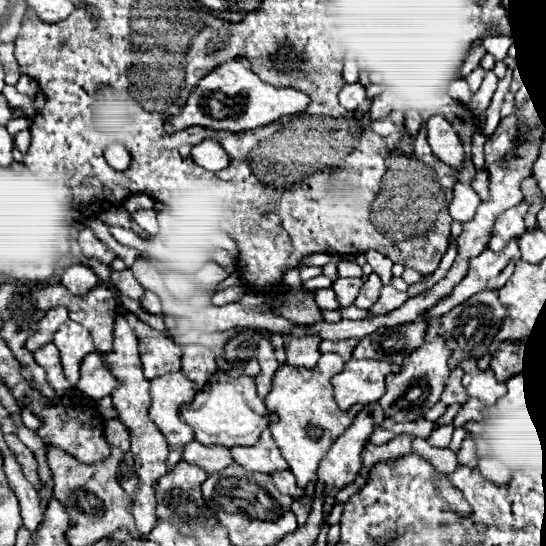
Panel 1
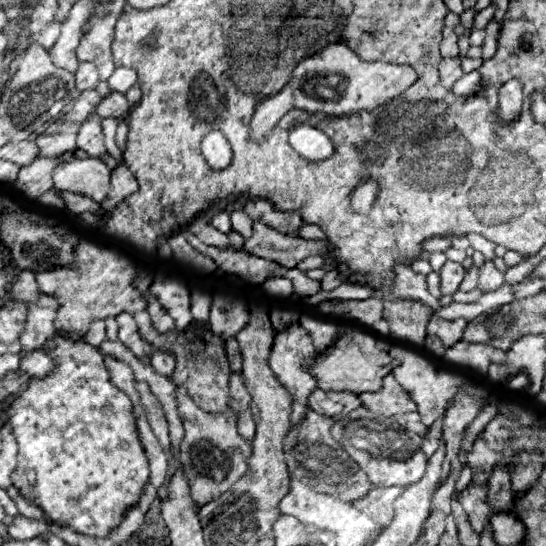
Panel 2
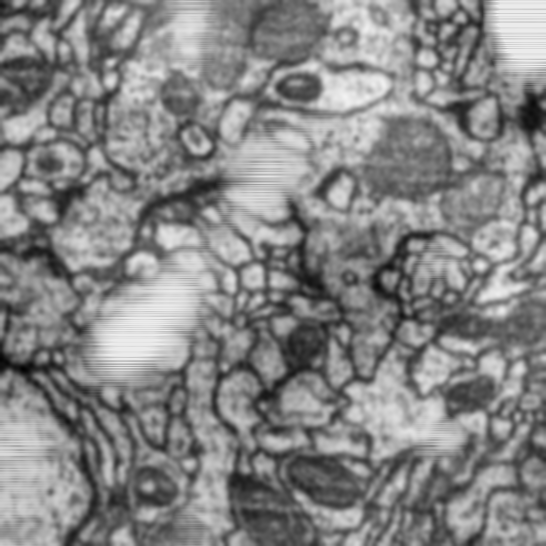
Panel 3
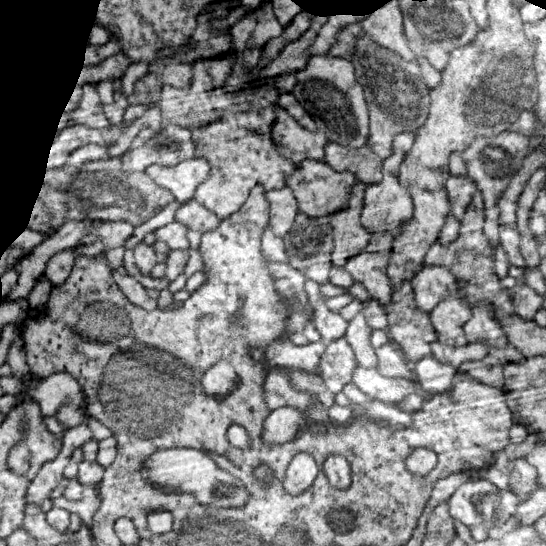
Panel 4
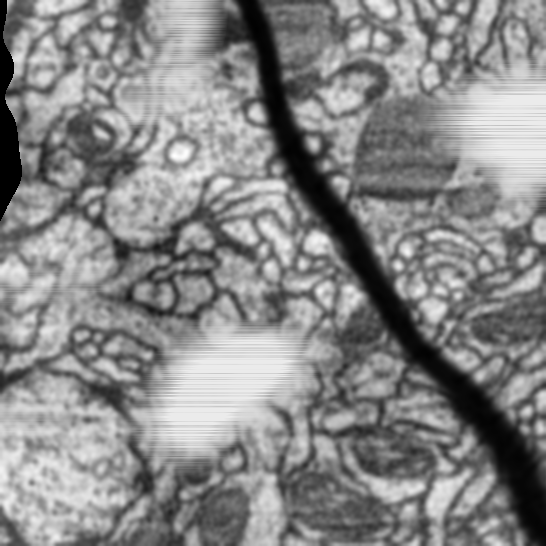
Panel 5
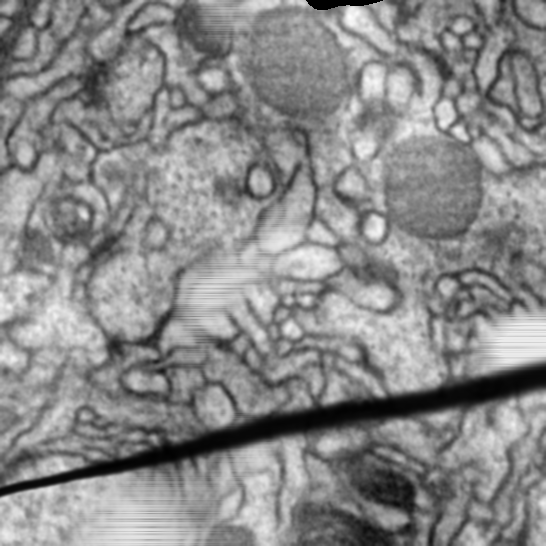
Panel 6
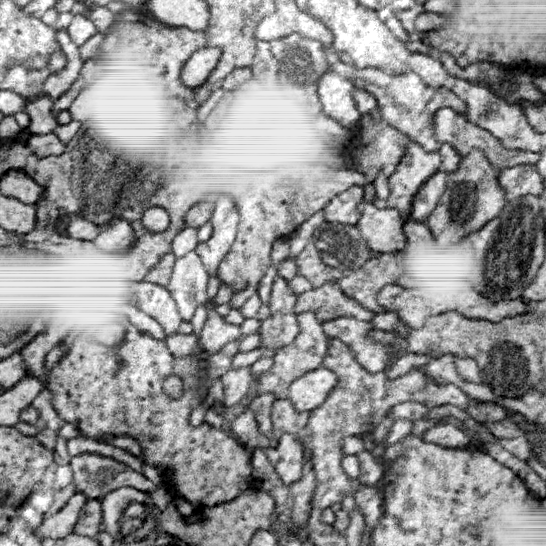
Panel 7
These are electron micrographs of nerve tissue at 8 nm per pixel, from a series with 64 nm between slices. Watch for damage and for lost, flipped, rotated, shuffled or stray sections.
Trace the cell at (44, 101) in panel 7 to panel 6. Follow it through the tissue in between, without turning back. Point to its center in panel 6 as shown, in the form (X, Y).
(471, 100)

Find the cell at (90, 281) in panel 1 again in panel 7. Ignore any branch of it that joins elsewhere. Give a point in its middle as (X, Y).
(245, 427)

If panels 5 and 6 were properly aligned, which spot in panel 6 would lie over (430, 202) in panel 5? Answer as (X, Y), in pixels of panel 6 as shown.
(461, 242)

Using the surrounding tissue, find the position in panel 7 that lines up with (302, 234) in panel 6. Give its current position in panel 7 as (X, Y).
(162, 293)

